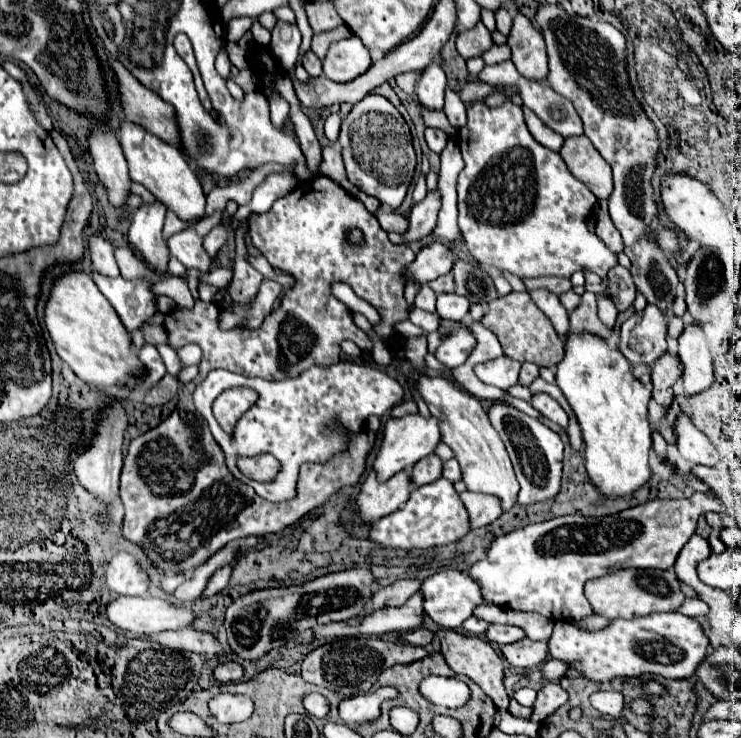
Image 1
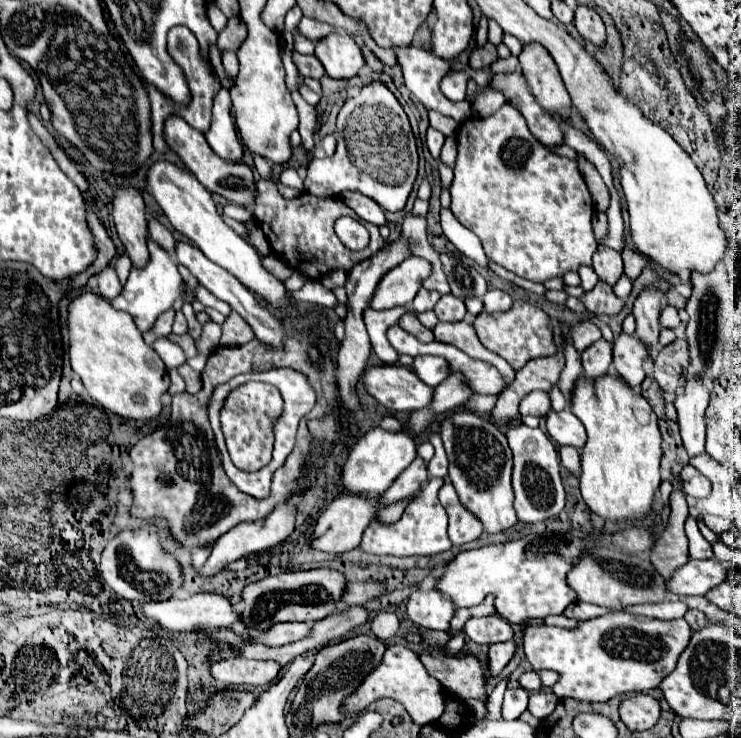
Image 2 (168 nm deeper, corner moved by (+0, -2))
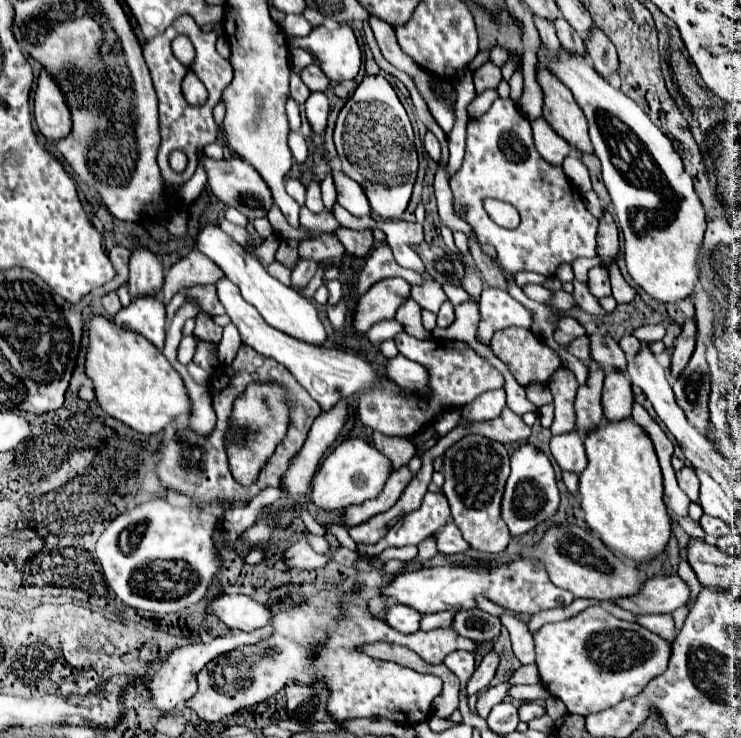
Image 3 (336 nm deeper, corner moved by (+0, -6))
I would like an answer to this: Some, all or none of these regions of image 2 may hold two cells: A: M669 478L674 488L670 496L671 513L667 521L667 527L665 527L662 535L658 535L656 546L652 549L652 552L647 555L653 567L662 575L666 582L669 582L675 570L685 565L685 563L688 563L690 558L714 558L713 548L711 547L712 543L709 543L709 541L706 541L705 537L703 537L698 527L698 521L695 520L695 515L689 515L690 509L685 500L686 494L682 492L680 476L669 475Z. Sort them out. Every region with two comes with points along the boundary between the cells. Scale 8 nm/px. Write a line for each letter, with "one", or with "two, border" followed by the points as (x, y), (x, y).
A: two, border (690, 515), (684, 520), (683, 525), (687, 539), (688, 555), (690, 557)

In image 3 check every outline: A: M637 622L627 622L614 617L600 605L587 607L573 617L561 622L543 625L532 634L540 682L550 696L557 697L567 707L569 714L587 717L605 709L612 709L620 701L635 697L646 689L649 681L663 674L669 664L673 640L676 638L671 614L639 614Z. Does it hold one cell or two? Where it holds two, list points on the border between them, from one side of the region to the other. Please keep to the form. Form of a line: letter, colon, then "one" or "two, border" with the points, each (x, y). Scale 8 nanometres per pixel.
A: two, border (636, 623), (658, 634), (671, 644)

